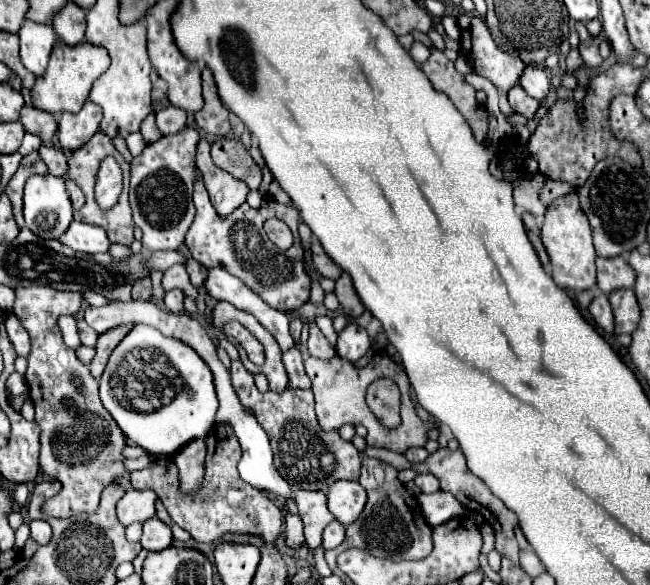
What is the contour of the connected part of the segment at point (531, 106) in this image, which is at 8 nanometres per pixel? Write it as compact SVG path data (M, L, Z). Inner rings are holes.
M516 85L516 87L510 89L508 101L510 101L510 107L512 107L516 113L524 115L528 121L534 119L536 109L538 109L538 101L532 99L532 97L528 97L520 85Z

